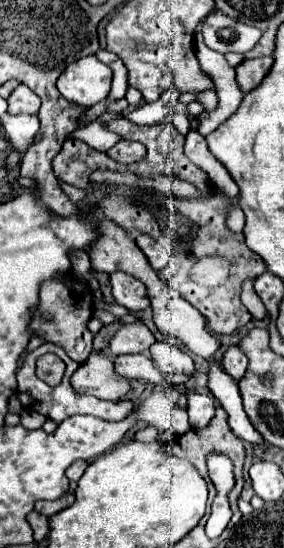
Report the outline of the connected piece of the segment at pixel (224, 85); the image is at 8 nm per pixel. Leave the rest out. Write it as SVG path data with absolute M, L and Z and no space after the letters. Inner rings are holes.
M201 24L195 30L195 50L197 50L197 60L201 64L201 70L211 76L211 80L215 84L215 92L219 96L219 106L215 110L203 112L199 116L201 124L199 124L197 132L201 136L207 136L239 108L239 104L243 100L243 92L241 92L241 88L237 88L235 68L231 68L227 64L223 54L213 52L211 48L207 48L203 44Z

